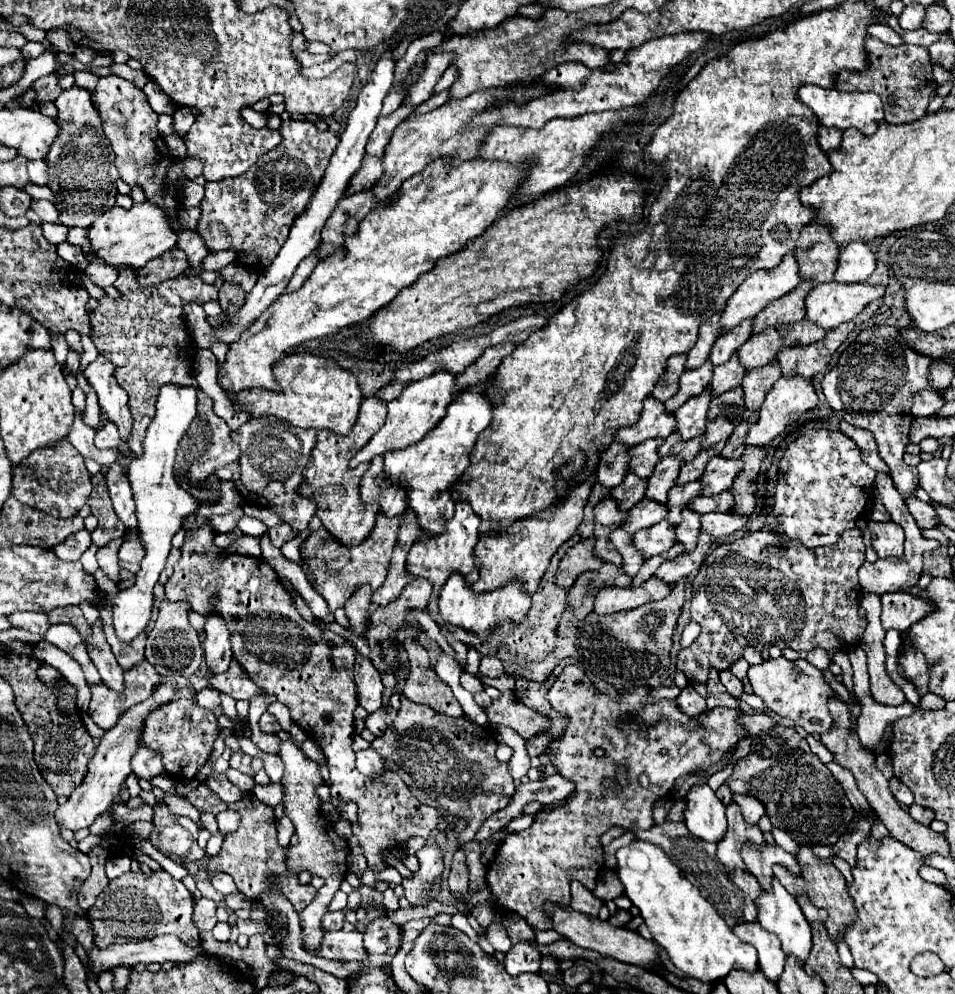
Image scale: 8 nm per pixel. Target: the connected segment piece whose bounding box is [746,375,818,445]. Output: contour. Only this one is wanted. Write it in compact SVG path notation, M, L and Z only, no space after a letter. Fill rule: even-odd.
M800 375L792 377L780 377L774 387L768 391L762 407L760 407L760 419L754 423L748 431L746 445L768 445L774 437L784 433L792 423L796 423L806 411L814 409L818 405L818 395L814 391L812 379L804 379Z

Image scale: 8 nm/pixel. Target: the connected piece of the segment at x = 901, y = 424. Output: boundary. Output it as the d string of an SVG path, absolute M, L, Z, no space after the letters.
M886 327L886 337L882 341L858 341L846 347L838 363L824 375L822 389L824 397L834 413L838 413L846 423L854 427L868 429L880 449L880 457L892 469L892 481L896 491L904 497L916 497L918 469L904 463L904 447L908 445L908 433L912 425L912 397L922 389L932 389L928 385L928 357L910 349L910 345L900 337L900 329Z

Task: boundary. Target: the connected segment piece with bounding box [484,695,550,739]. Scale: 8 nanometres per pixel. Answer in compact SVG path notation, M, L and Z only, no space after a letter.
M500 695L498 699L494 699L488 707L484 707L484 713L488 715L490 723L512 727L524 739L546 733L550 727L548 717L536 713L534 709L528 709L526 705L520 705L520 701L510 695Z

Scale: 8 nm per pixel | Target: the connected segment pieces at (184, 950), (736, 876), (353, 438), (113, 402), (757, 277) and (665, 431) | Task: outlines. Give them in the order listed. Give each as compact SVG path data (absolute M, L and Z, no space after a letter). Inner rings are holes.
M160 935L150 941L128 943L128 945L110 945L106 949L94 947L88 953L92 961L92 971L100 975L104 969L114 969L120 965L136 965L136 963L190 963L196 957L206 955L204 949L192 949L184 945L176 935Z
M664 821L662 825L652 825L646 831L634 831L634 835L642 841L660 845L668 853L672 863L680 867L682 875L688 881L692 881L700 889L702 897L716 907L716 911L722 915L728 927L734 927L736 923L742 923L742 921L756 921L754 899L762 893L760 883L748 871L724 869L724 865L720 865L716 857L716 845L708 841L700 841L698 837L692 837L692 833L688 833L684 823L672 823L672 821Z
M376 397L364 399L356 425L346 437L340 437L332 431L318 431L316 437L316 447L312 451L304 481L300 483L300 495L306 499L312 499L316 503L316 515L322 521L324 529L338 539L342 545L360 545L368 539L368 535L374 529L374 521L378 515L376 505L364 505L360 499L360 479L368 471L368 465L358 465L356 469L350 469L348 463L354 457L356 451L360 451L372 435L382 427L386 419L386 403L378 401Z
M98 355L97 359L90 363L83 372L90 385L96 389L98 393L98 403L102 407L102 411L106 413L108 421L118 425L120 429L120 437L124 437L122 445L118 445L120 457L116 459L118 465L124 465L124 473L128 469L128 461L132 459L130 447L128 447L128 439L130 439L130 429L132 429L132 415L128 409L128 395L124 393L124 389L116 383L116 379L112 377L112 365L104 355Z
M788 253L782 263L774 269L768 269L768 271L754 271L752 275L746 277L746 281L736 289L736 293L728 299L724 311L722 311L722 317L720 317L720 325L724 331L732 329L734 325L738 325L742 319L748 319L748 317L756 317L756 313L760 313L770 301L774 299L780 299L782 295L790 293L798 283L802 281L800 277L800 267L798 267L798 261L796 261L796 255L794 253Z
M648 397L644 401L644 411L640 415L640 421L632 427L618 429L616 441L626 443L628 447L634 447L634 445L638 445L646 439L652 439L652 437L666 439L668 435L674 433L674 429L676 429L674 413L668 413L664 409L664 403L656 401L654 397Z

